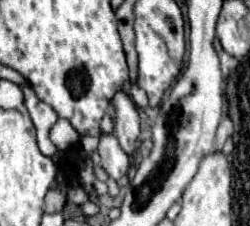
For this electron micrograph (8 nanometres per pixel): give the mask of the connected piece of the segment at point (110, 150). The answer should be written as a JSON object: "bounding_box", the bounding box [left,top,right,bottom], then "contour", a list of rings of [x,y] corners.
{"bounding_box":[97,135,130,181],"contour":[[[102,135],[97,152],[102,157],[102,169],[108,173],[108,177],[118,181],[120,177],[126,175],[130,167],[130,159],[126,157],[126,153],[122,153],[114,135]]]}

